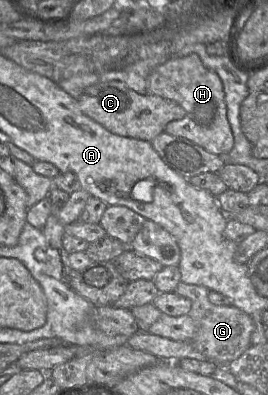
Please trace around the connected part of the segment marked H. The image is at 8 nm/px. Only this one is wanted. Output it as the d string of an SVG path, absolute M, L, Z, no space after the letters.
M196 54L171 59L154 68L148 77L148 93L178 103L186 112L180 120L169 122L164 131L201 146L209 153L226 156L234 146L227 118L225 93L220 77L207 69Z

